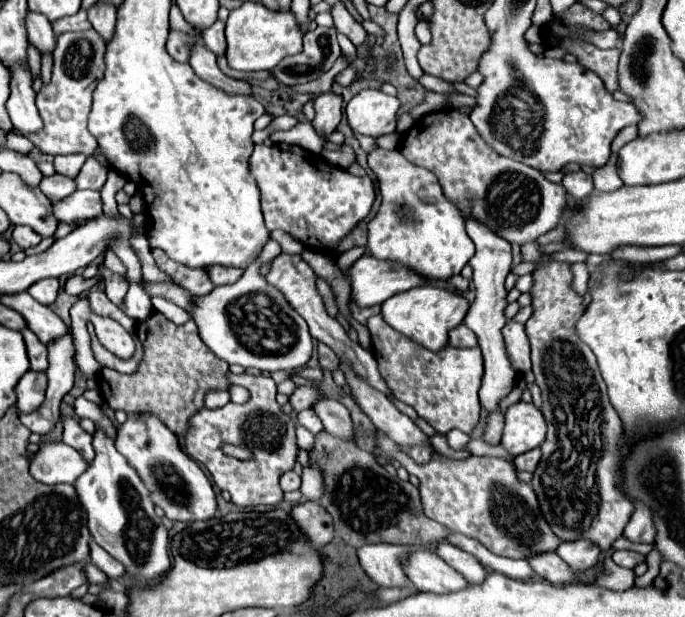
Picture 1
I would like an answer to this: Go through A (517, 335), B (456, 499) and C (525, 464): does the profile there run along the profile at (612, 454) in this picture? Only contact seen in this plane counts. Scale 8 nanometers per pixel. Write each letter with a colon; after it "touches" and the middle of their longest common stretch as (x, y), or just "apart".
A: touches (530, 345)
B: touches (542, 514)
C: touches (539, 460)

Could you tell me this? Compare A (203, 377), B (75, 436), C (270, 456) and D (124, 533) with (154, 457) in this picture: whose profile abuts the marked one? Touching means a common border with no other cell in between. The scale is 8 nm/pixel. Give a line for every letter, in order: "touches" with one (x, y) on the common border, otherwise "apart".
A: touches (159, 418)
B: apart
C: touches (192, 458)
D: touches (135, 472)

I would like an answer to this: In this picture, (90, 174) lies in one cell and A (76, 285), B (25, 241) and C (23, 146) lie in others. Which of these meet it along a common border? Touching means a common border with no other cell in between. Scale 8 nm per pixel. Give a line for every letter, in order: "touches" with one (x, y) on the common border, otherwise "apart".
A: apart
B: apart
C: apart

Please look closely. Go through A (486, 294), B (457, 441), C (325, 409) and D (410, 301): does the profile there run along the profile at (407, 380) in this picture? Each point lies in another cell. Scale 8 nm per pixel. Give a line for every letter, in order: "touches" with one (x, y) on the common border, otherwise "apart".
A: touches (482, 375)
B: touches (459, 430)
C: apart
D: touches (409, 337)

